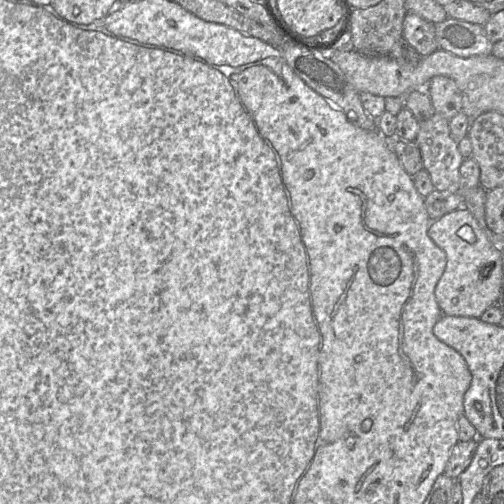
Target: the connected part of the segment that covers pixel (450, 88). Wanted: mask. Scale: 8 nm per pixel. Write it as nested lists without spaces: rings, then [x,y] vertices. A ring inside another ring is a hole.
[[[434,76],[427,85],[427,93],[435,112],[450,120],[463,109],[463,92],[447,76]]]

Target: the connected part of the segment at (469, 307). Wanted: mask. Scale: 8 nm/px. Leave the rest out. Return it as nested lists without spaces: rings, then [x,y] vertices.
[[[464,206],[432,220],[428,229],[432,241],[446,254],[446,267],[435,287],[436,301],[444,315],[480,318],[497,303],[503,279],[500,252],[493,246],[472,213]]]

